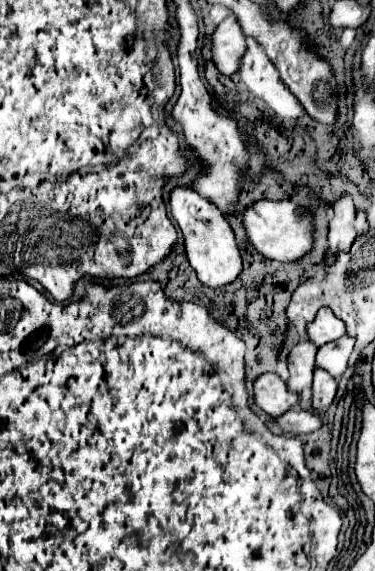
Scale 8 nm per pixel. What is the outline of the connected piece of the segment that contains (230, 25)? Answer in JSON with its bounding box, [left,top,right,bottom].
[211,16,245,74]

